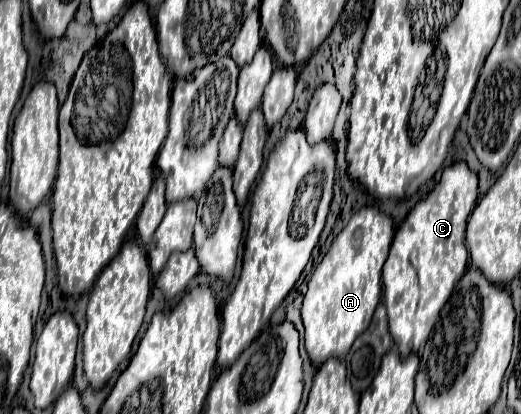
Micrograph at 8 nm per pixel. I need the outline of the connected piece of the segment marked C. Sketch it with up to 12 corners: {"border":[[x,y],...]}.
{"border":[[465,161],[409,211],[383,266],[403,357],[467,269],[477,173]]}

